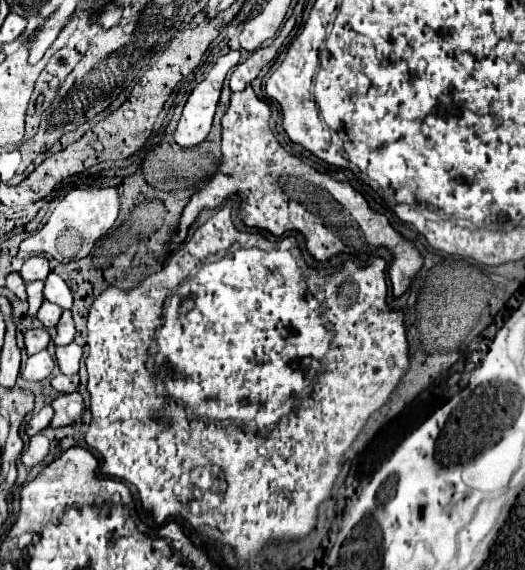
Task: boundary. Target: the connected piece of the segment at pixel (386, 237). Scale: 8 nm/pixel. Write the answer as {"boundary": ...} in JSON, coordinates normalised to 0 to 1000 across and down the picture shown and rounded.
{"boundary":[[[480,153],[442,163],[438,188],[423,205],[423,286],[408,311],[381,328],[343,377],[339,402],[324,412],[324,437],[354,419],[362,395],[377,384],[385,367],[408,367],[438,346],[457,349],[457,384],[469,398],[514,405],[522,416],[545,405],[571,405],[583,419],[583,437],[602,458],[625,458],[632,447],[709,447],[731,433],[747,444],[739,486],[747,493],[750,521],[777,511],[785,489],[808,465],[808,451],[789,426],[747,402],[739,384],[709,370],[697,349],[674,335],[670,325],[648,321],[617,304],[598,300],[568,275],[545,268],[510,223],[514,188],[499,181]]]}

